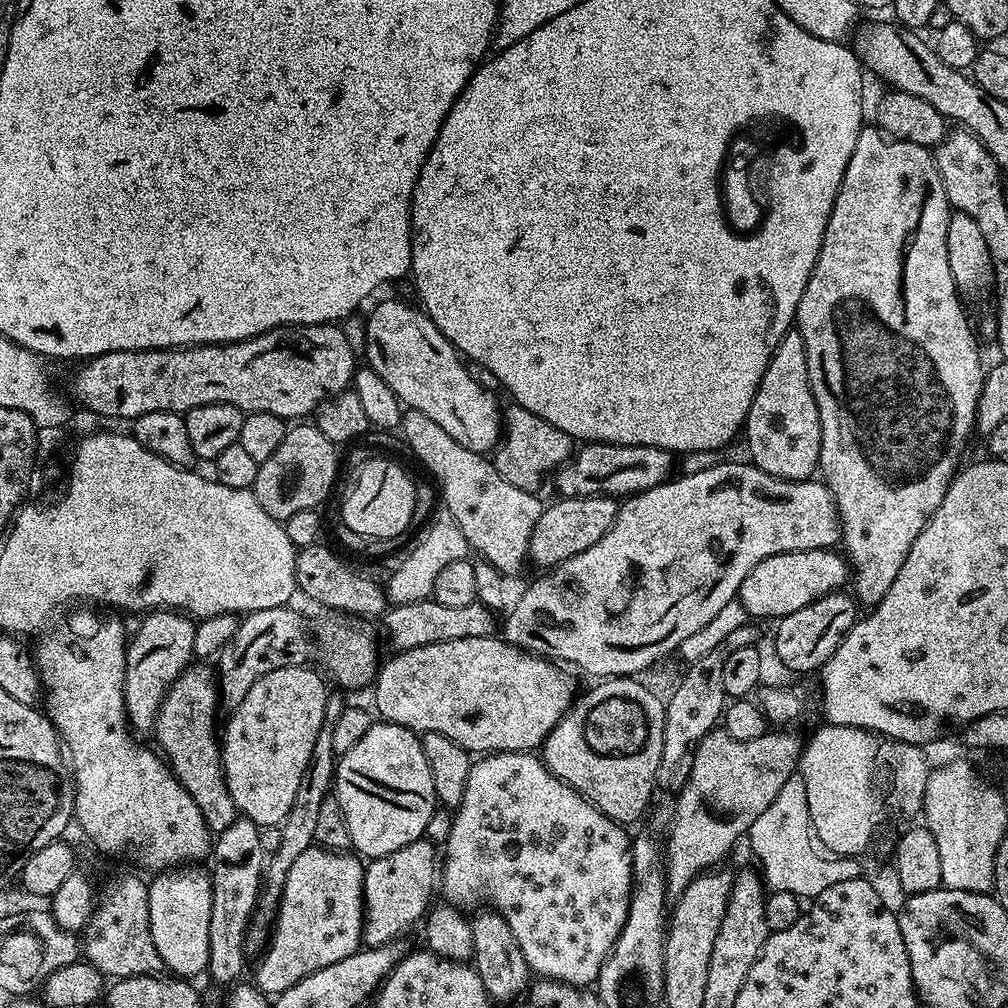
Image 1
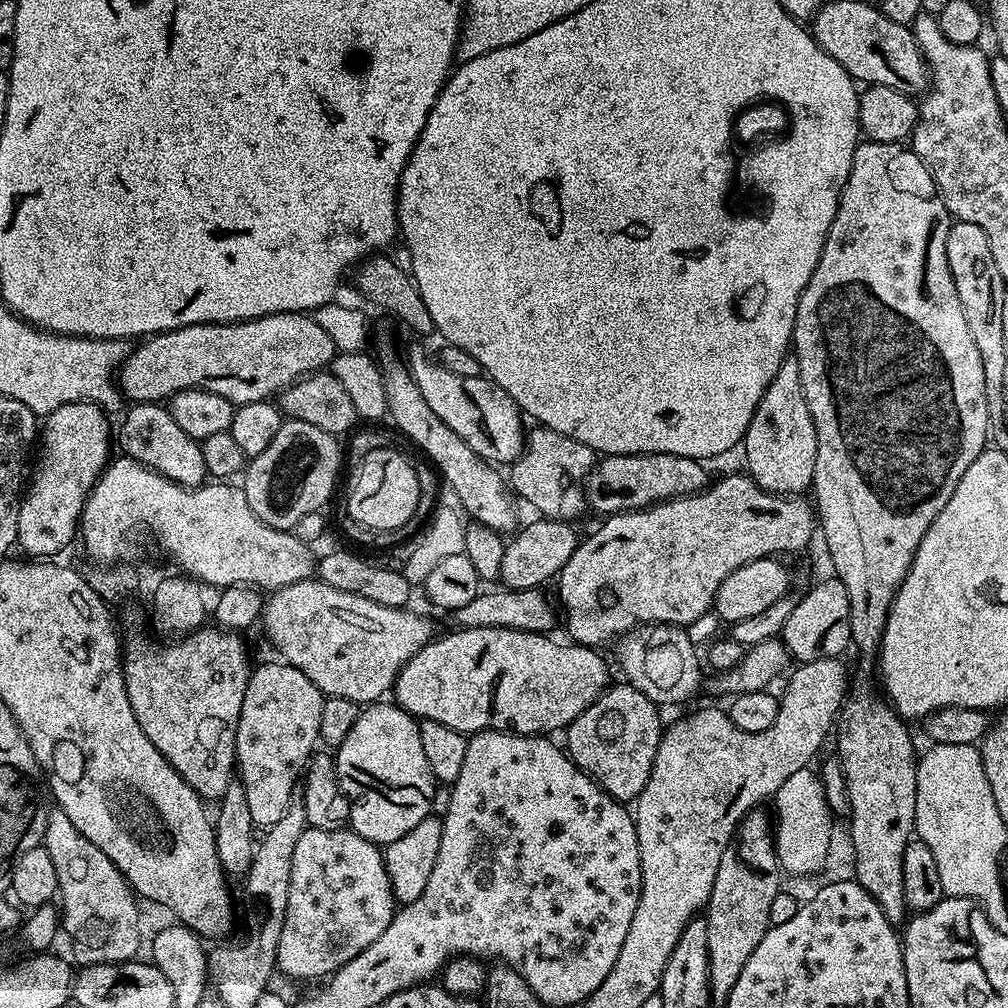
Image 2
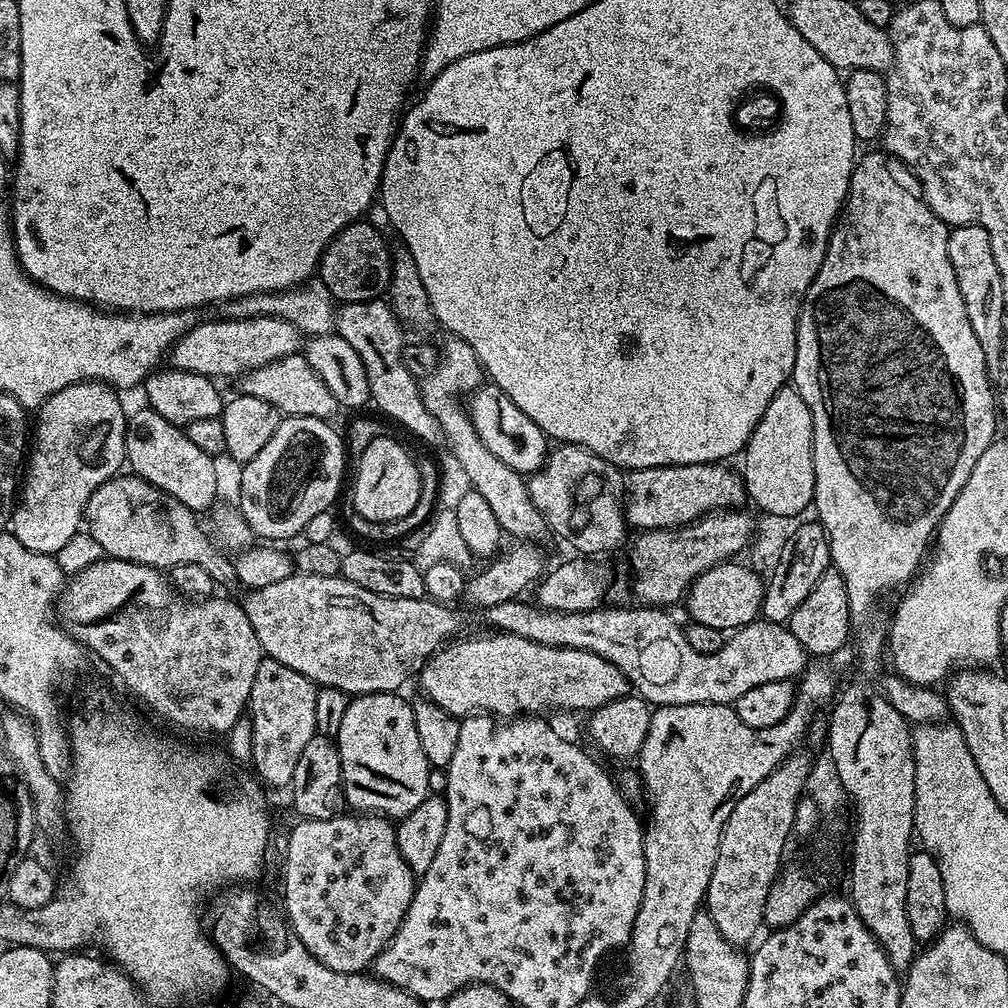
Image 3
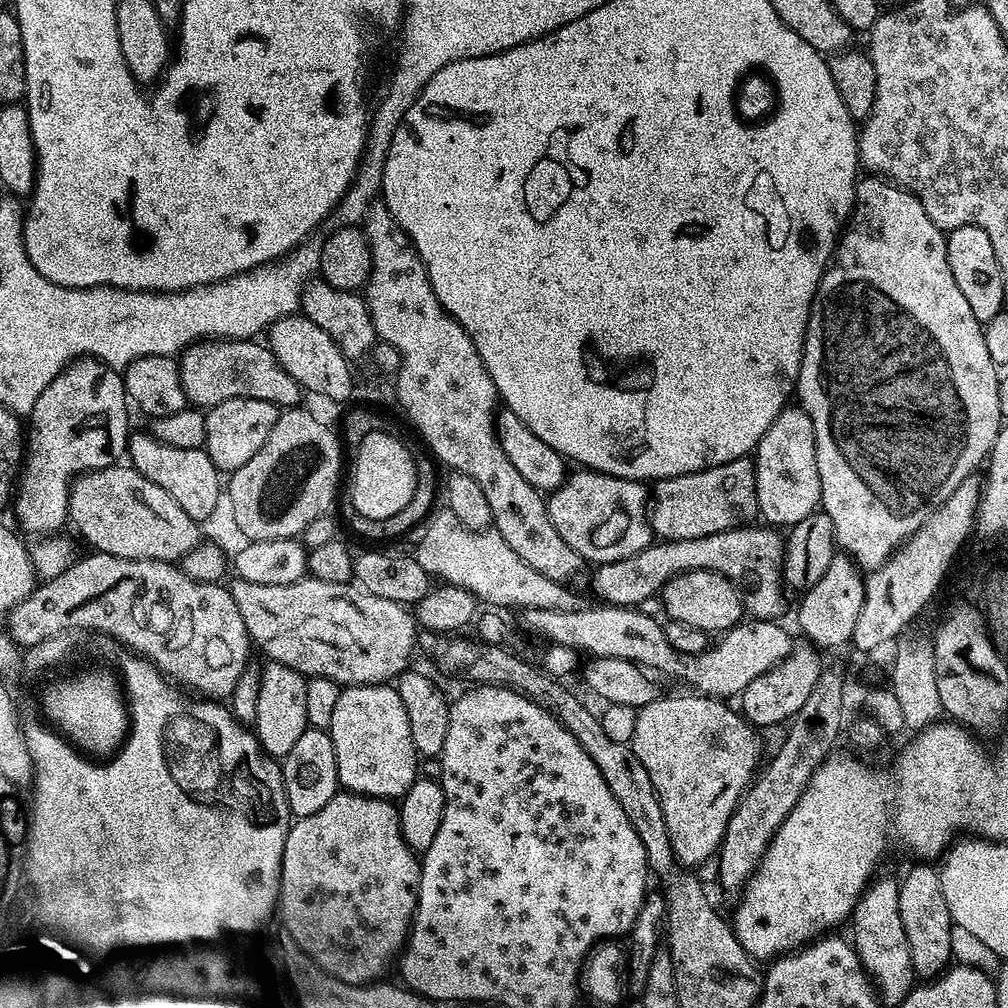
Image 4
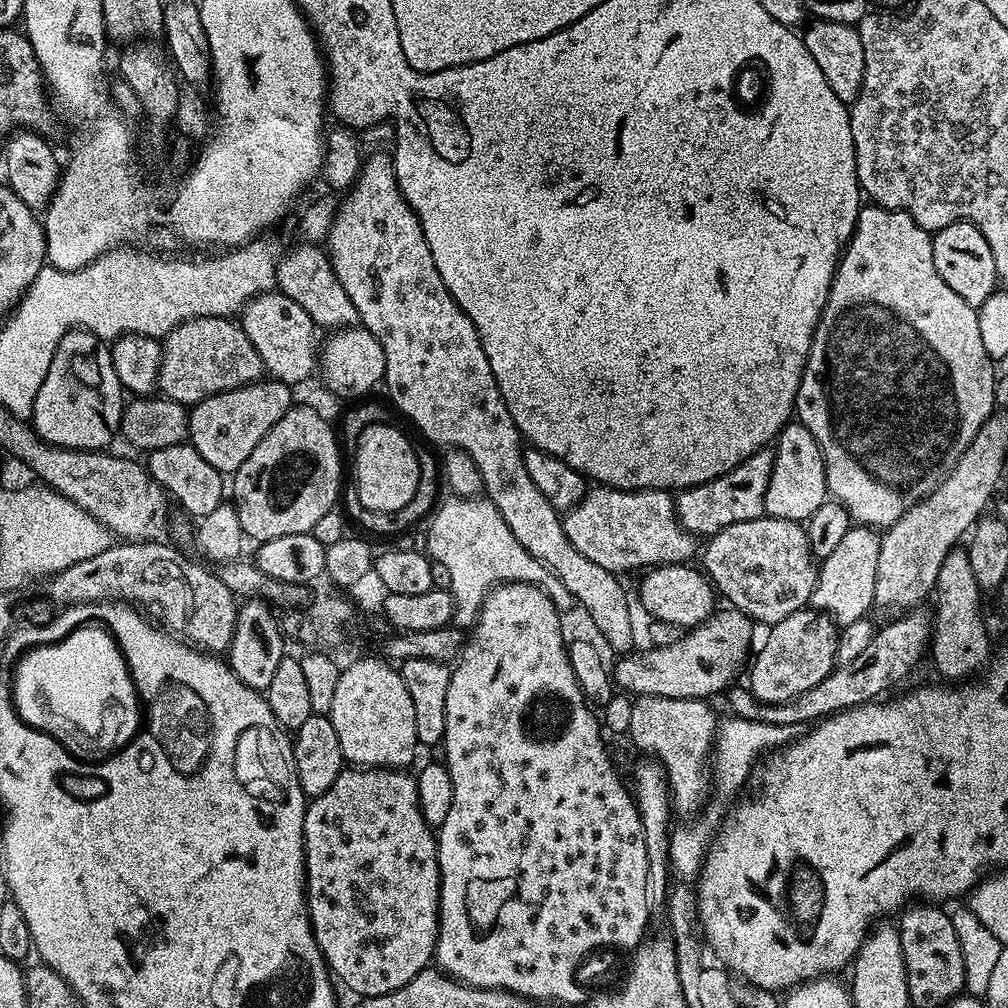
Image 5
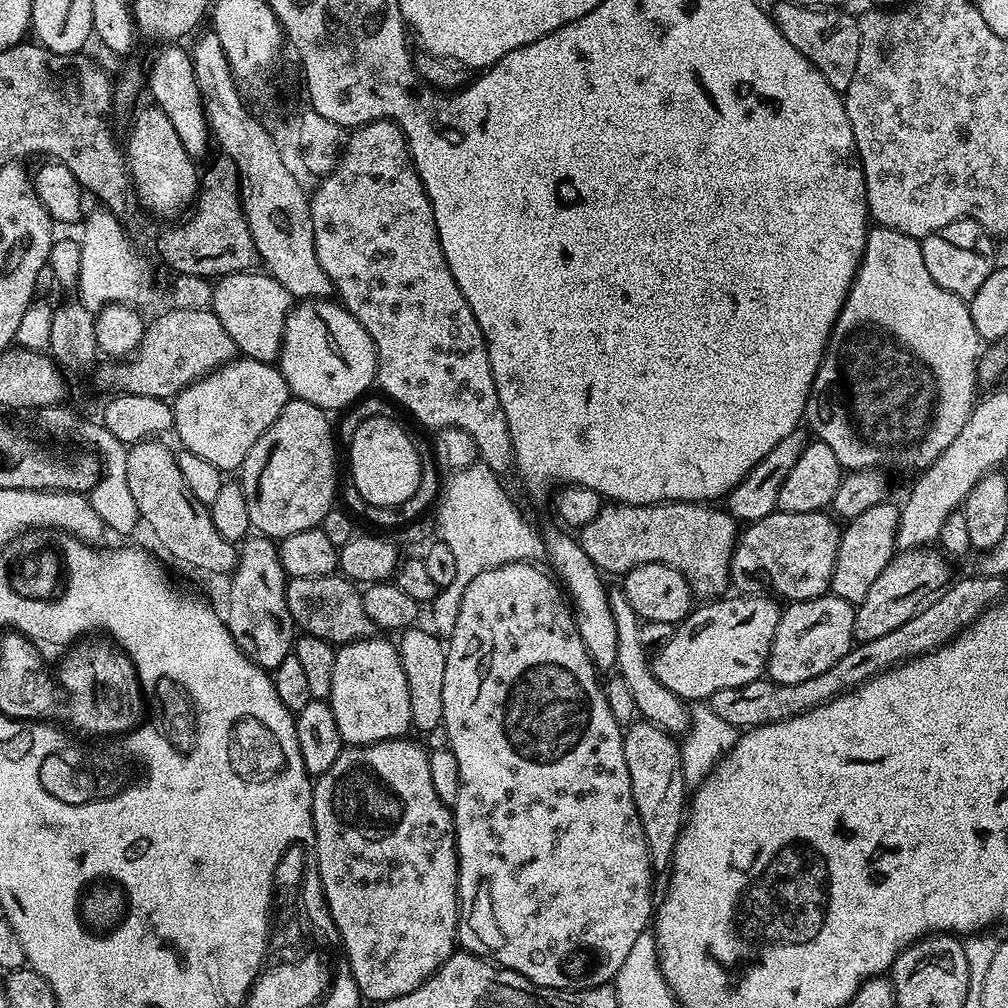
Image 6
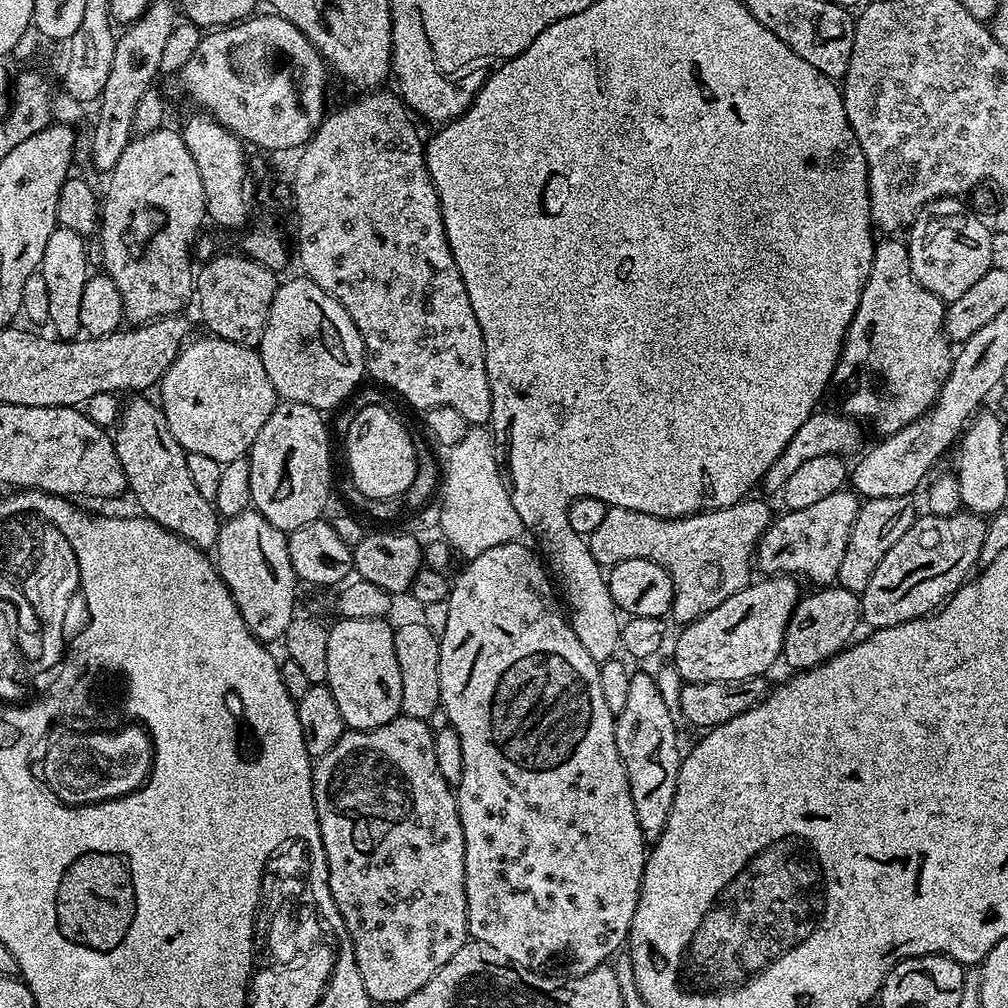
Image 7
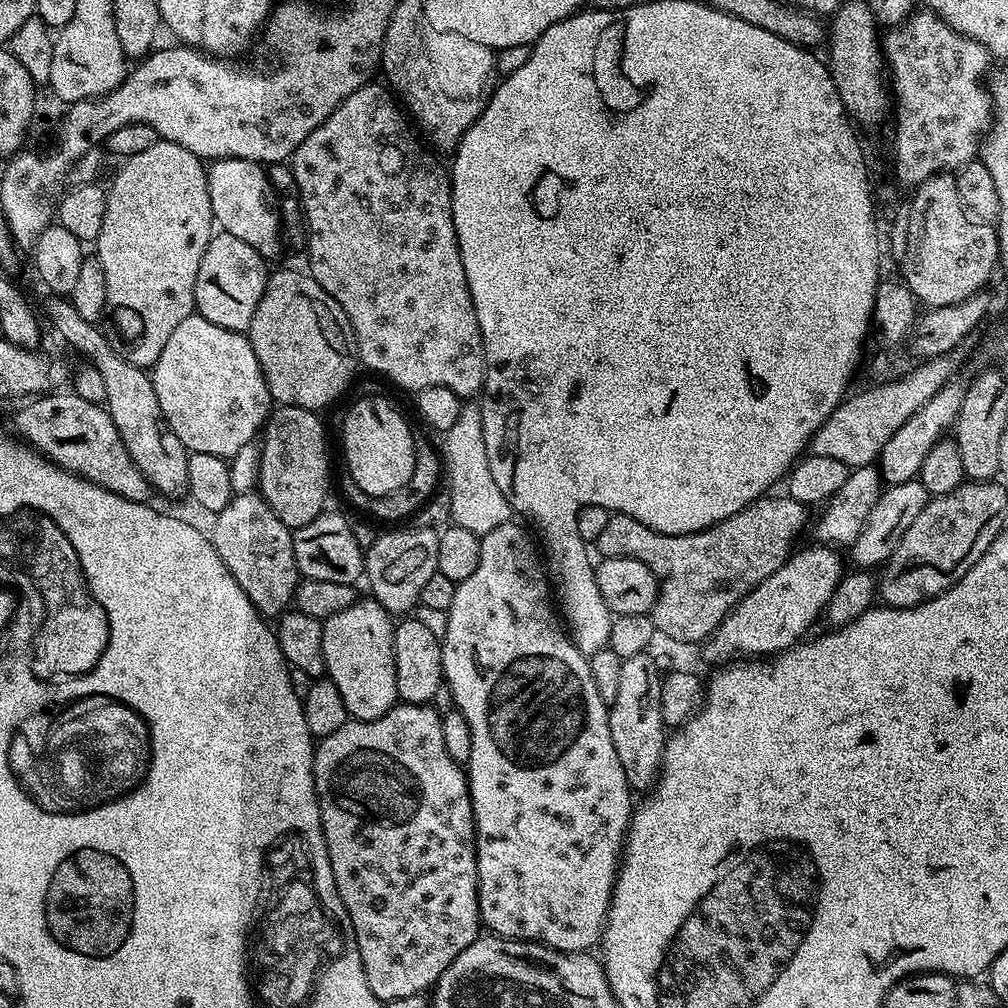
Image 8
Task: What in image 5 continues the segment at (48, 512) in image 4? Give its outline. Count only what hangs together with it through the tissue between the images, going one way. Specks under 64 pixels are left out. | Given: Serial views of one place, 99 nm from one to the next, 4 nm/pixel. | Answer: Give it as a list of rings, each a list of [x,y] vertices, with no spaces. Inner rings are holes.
[[[72,328],[54,350],[42,390],[34,398],[30,423],[48,444],[95,452],[107,449],[108,443],[117,438],[125,407],[126,393],[114,370],[111,347],[85,328]]]

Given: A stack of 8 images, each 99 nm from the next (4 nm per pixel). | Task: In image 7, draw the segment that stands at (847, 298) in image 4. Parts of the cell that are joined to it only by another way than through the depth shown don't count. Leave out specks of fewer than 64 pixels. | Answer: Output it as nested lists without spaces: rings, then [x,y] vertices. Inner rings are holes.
[[[884,238],[874,250],[870,274],[858,302],[858,310],[848,327],[840,360],[832,375],[831,391],[844,400],[843,415],[863,422],[881,437],[902,430],[910,422],[924,415],[940,396],[943,384],[951,372],[954,348],[944,335],[945,301],[939,300],[914,278],[910,270],[908,245],[900,238]]]

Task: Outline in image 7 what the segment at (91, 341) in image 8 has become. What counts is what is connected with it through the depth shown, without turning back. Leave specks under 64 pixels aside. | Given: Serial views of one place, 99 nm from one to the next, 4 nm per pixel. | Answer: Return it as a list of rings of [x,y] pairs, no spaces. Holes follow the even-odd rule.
[[[132,398],[132,400],[123,405],[119,421],[114,428],[114,439],[116,449],[118,450],[118,462],[122,462],[122,470],[128,479],[127,491],[132,492],[136,499],[136,504],[141,513],[153,520],[158,526],[170,530],[176,536],[183,540],[189,540],[195,548],[201,550],[215,549],[216,539],[219,536],[219,530],[222,523],[213,501],[202,498],[198,494],[198,489],[194,486],[194,481],[190,478],[190,466],[188,465],[188,453],[170,434],[170,426],[166,422],[164,412],[155,399],[144,400],[148,398]]]

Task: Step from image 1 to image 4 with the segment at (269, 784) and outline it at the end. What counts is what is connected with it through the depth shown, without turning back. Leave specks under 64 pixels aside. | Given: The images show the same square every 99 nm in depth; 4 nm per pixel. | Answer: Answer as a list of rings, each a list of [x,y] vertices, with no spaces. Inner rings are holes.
[[[265,663],[260,672],[257,714],[254,721],[256,739],[263,751],[273,758],[283,758],[294,750],[294,742],[310,727],[306,718],[306,686],[308,680],[298,670],[285,664]]]

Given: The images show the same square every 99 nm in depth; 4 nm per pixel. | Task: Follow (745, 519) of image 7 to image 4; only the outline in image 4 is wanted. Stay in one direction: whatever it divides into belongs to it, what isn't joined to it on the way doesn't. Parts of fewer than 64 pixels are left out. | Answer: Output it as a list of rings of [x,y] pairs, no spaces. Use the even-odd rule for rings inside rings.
[[[580,468],[569,471],[562,486],[558,486],[551,492],[546,503],[550,522],[554,522],[554,530],[558,530],[558,534],[562,534],[562,539],[580,555],[581,561],[592,560],[593,565],[598,565],[630,558],[630,554],[638,554],[653,543],[654,533],[648,522],[649,499],[649,489],[639,480],[614,478],[610,474],[593,472],[591,468]]]

